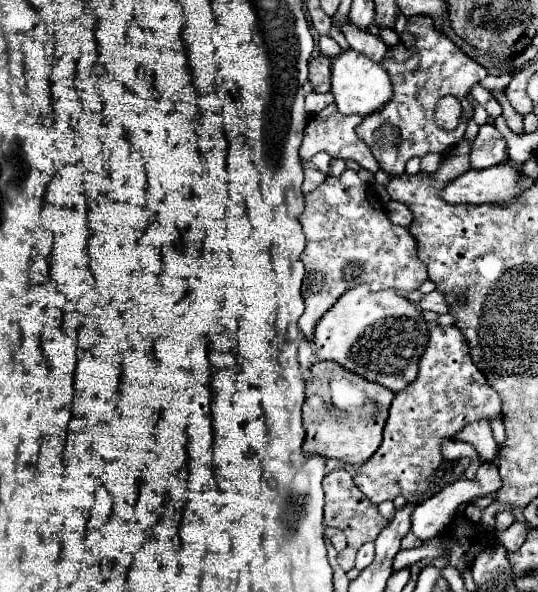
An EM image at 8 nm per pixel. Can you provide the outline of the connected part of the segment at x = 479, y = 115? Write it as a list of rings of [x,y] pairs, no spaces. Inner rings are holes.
[[[471,94],[467,95],[467,99],[469,100],[469,102],[472,104],[474,108],[473,118],[475,122],[479,126],[486,124],[488,118],[488,113],[486,112],[486,110],[474,99],[474,97]]]

